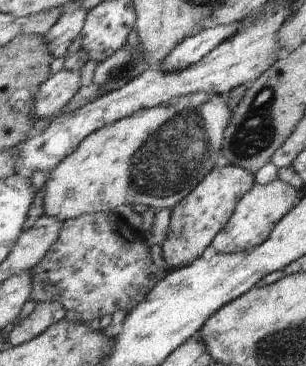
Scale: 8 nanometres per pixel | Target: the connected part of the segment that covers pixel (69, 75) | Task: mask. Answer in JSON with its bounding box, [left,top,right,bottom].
[35,70,82,120]

